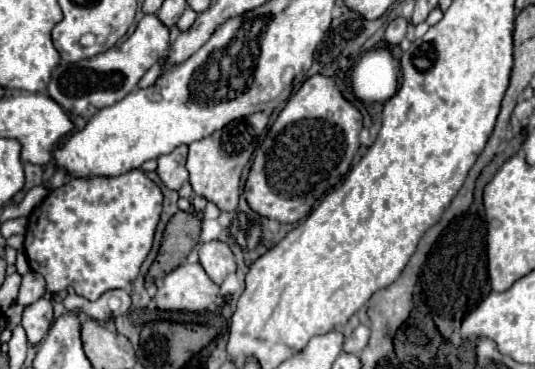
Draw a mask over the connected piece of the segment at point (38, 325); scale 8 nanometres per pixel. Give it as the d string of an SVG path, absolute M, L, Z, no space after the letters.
M40 298L38 302L32 302L24 308L22 316L22 326L28 334L30 344L38 344L44 336L46 330L50 328L54 316L52 316L52 302L46 298Z

